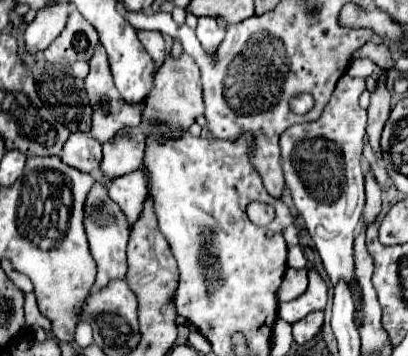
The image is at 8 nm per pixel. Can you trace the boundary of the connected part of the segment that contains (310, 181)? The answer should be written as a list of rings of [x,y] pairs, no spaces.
[[[341,76],[337,82],[337,88],[325,106],[325,112],[321,118],[313,124],[297,124],[287,128],[281,134],[281,160],[283,160],[283,172],[285,172],[285,184],[291,190],[293,202],[301,216],[305,218],[307,230],[311,238],[315,240],[315,246],[319,250],[319,256],[323,260],[323,268],[331,278],[331,286],[335,286],[339,280],[345,280],[345,284],[351,290],[353,304],[355,304],[355,316],[361,320],[361,288],[357,286],[355,280],[355,268],[353,268],[353,240],[355,240],[355,226],[359,224],[361,210],[365,204],[365,172],[361,168],[361,158],[363,158],[363,136],[365,136],[365,126],[367,126],[367,112],[359,106],[359,96],[366,89],[365,78],[351,78],[351,76]]]

